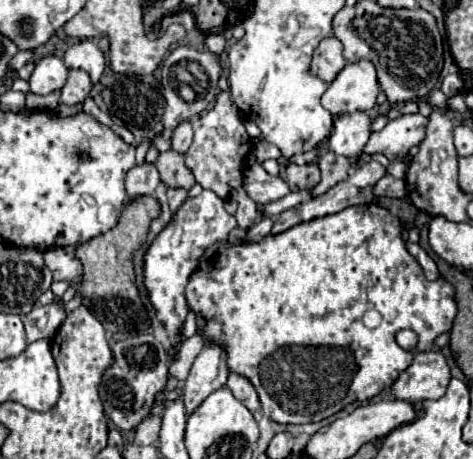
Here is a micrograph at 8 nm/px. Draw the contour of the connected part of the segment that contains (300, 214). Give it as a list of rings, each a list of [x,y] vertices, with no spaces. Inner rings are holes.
[[[363,161],[355,171],[351,171],[349,179],[337,183],[335,187],[331,187],[323,197],[315,197],[315,199],[309,199],[303,207],[297,205],[293,209],[287,209],[283,211],[277,219],[275,219],[275,225],[273,225],[273,235],[279,233],[279,231],[285,231],[287,227],[293,227],[295,223],[303,223],[303,221],[311,221],[311,219],[317,219],[317,217],[325,217],[325,215],[331,215],[331,213],[337,213],[345,207],[351,207],[351,205],[365,205],[365,203],[373,203],[373,195],[371,195],[371,187],[375,187],[375,183],[385,175],[385,167],[377,161]]]

